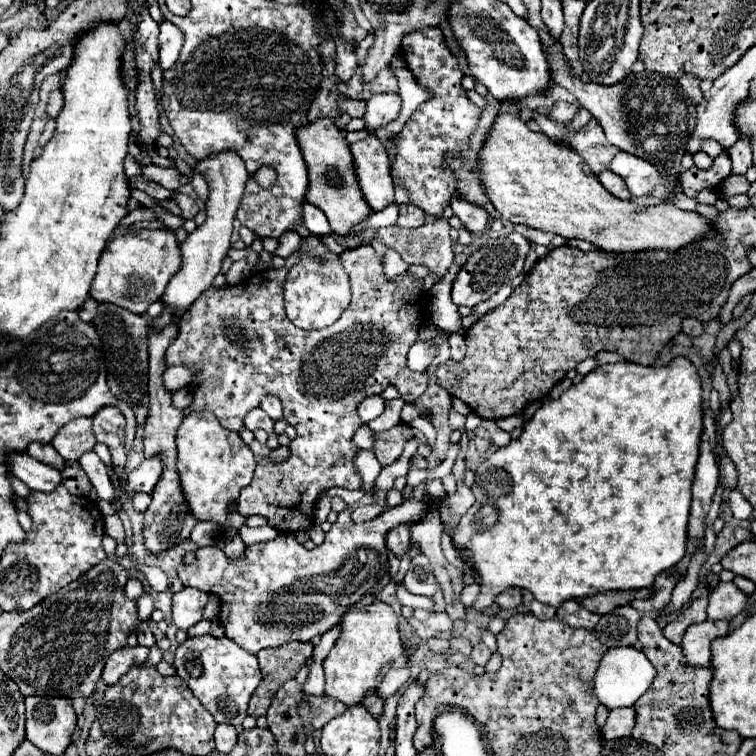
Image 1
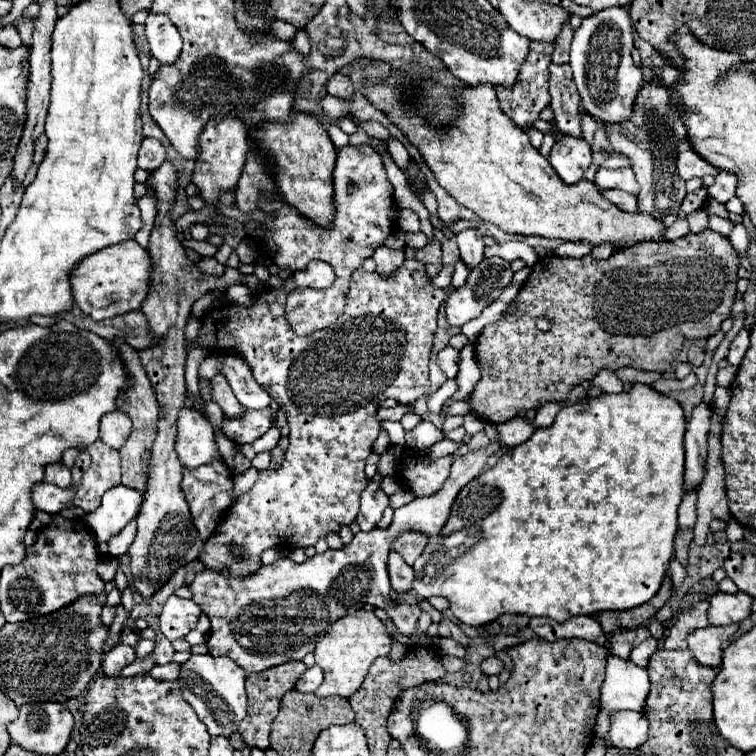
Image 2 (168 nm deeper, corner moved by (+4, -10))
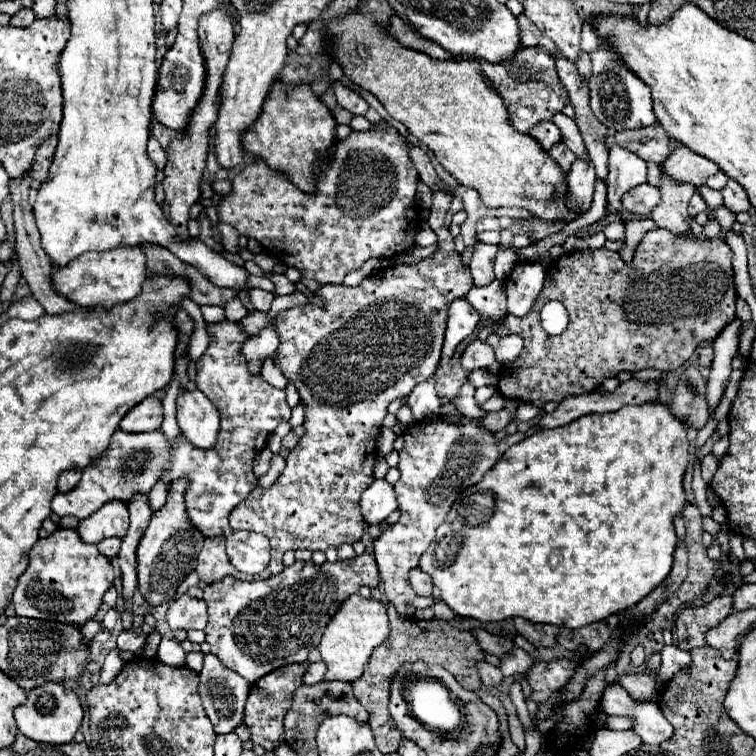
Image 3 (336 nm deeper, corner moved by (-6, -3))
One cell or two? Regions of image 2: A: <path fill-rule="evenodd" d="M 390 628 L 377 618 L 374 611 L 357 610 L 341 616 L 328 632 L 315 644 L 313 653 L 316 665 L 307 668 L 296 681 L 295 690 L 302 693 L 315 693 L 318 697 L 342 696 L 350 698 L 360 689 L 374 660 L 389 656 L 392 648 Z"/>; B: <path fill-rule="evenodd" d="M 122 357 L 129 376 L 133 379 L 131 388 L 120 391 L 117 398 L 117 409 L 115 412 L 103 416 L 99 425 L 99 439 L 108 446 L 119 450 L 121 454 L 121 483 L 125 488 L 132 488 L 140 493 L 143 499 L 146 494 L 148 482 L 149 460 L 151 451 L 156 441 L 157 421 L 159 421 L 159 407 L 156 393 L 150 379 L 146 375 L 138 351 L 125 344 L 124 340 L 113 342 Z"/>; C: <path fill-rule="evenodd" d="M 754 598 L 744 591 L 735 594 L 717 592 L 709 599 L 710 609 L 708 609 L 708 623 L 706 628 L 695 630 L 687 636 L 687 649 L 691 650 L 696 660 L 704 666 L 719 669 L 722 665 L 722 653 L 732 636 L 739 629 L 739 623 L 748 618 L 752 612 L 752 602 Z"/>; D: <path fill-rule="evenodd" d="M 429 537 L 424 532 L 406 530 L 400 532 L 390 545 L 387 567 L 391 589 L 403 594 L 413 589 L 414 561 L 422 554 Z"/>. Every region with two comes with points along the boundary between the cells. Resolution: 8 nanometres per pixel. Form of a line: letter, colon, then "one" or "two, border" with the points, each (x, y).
A: two, border (316, 665), (321, 669), (323, 677), (315, 688), (315, 692)
B: two, border (116, 409), (121, 410), (131, 420), (132, 424), (131, 432), (119, 449)
C: two, border (738, 623), (723, 625), (709, 625)
D: two, border (390, 551), (395, 551), (406, 563), (412, 566)

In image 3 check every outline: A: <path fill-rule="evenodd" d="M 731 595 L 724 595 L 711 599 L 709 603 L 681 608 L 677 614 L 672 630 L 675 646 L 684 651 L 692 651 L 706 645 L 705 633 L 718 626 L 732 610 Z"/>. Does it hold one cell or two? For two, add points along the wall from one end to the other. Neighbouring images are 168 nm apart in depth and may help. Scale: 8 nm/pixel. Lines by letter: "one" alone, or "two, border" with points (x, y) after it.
A: one

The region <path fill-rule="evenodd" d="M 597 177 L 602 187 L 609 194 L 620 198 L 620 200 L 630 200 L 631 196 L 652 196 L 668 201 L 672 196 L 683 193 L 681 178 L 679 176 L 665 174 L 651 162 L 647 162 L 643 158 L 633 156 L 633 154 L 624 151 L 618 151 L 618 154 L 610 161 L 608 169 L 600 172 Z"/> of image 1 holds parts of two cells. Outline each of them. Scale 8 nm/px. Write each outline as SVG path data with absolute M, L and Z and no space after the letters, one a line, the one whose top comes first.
M618 151L608 169L624 180L631 196L652 196L668 201L683 193L679 176L665 174L651 162L629 152Z
M607 169L597 175L598 182L602 184L609 194L620 198L620 200L630 200L631 193L629 192L624 180L618 174Z

